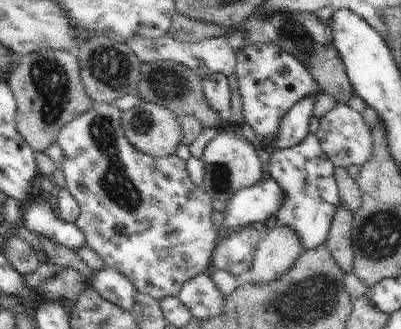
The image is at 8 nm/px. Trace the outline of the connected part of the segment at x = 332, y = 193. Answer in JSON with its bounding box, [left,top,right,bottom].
[266,132,341,251]

